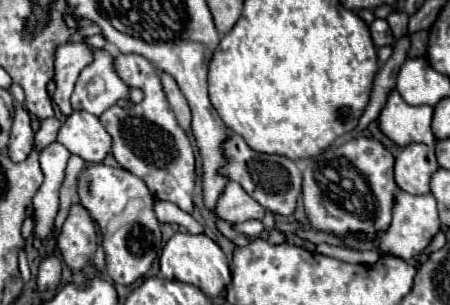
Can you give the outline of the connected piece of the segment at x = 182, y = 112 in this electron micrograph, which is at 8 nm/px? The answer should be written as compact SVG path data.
M160 73L160 79L162 79L162 85L164 85L164 93L168 97L168 103L170 103L172 111L176 113L178 125L184 129L186 135L192 135L192 113L190 113L190 107L188 107L184 95L180 93L176 81L170 75Z

